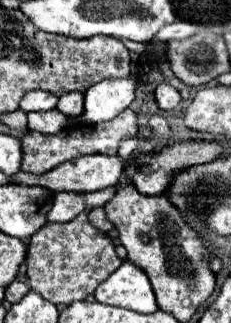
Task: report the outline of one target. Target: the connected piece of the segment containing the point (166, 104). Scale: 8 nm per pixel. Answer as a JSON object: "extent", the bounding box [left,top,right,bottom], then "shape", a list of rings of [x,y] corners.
{"extent":[155,83,181,111],"shape":[[[161,83],[157,89],[155,89],[155,99],[157,99],[157,105],[163,109],[163,111],[171,111],[179,105],[181,101],[181,95],[175,87],[171,87],[169,83]]]}

